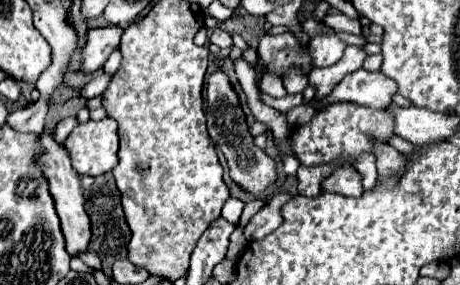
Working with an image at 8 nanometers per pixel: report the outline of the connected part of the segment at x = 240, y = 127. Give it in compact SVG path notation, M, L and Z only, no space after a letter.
M221 69L209 77L207 105L209 105L207 107L207 129L215 145L225 153L225 159L229 165L229 177L233 179L235 185L239 185L243 191L251 195L263 193L269 185L277 181L275 161L253 143L253 137L249 135L249 127L245 123L245 115L237 101L237 93L231 89L231 83Z

